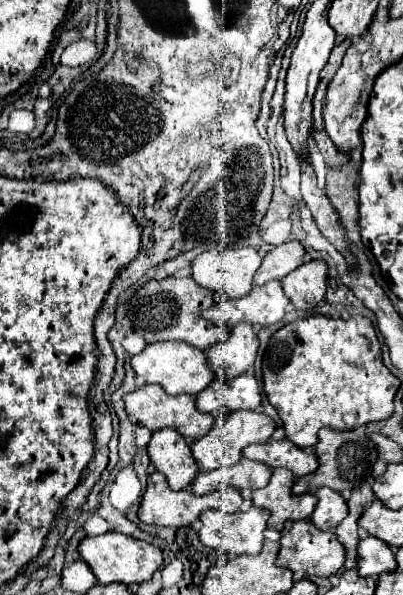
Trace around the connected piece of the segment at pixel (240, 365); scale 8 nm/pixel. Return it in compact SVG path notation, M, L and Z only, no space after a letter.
M241 322L231 328L229 338L205 350L211 368L227 378L235 378L245 374L257 356L259 338L253 332L253 326Z

